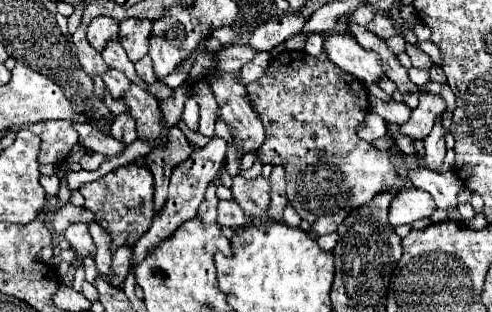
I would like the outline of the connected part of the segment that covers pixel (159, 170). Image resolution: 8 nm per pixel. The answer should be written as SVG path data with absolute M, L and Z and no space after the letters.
M172 126L168 146L154 148L146 156L146 166L154 174L154 180L156 180L156 192L154 192L154 210L156 210L156 214L166 204L168 180L170 180L172 168L178 166L180 162L184 162L190 156L190 148L194 148L194 146L188 144L188 140L184 138L184 132L178 126Z

